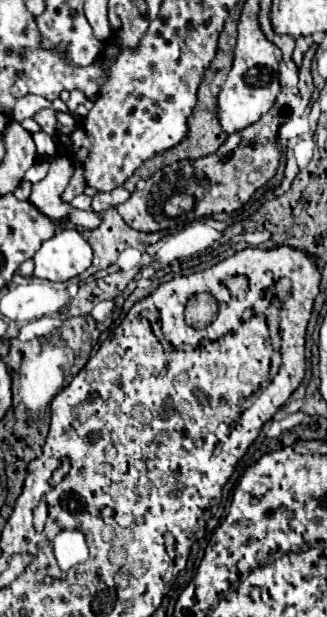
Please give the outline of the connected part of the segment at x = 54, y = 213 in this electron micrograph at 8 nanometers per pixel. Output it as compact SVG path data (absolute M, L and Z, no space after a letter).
M65 155L55 157L55 161L51 161L47 177L33 185L29 201L47 217L63 219L71 211L71 205L63 203L59 197L61 197L65 185L69 183L73 171L75 171L75 167L69 157L65 157Z

